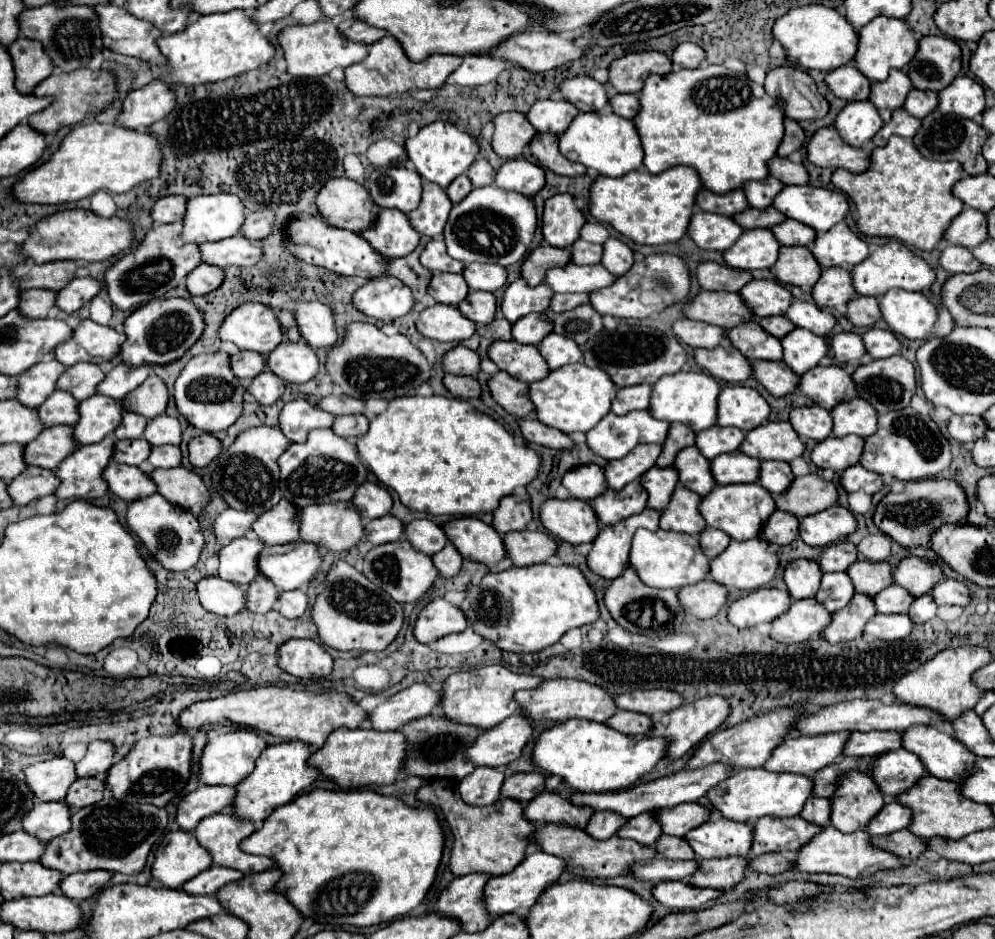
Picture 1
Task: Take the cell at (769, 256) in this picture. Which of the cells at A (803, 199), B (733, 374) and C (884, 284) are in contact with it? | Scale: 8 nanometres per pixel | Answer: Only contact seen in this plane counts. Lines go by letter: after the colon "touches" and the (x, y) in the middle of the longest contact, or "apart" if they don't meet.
A: apart
B: apart
C: apart

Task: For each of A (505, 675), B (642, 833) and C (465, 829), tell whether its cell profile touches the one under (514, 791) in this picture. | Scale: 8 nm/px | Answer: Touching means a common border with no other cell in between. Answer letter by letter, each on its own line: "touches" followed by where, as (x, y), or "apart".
A: apart
B: apart
C: touches (514, 799)

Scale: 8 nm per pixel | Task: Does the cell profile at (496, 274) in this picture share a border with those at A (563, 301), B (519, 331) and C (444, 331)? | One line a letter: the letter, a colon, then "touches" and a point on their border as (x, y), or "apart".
A: apart
B: apart
C: apart

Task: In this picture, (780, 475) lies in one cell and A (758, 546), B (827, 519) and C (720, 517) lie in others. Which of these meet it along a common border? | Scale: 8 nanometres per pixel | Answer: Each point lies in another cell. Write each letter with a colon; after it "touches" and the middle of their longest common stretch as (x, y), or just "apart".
A: apart
B: apart
C: touches (764, 487)

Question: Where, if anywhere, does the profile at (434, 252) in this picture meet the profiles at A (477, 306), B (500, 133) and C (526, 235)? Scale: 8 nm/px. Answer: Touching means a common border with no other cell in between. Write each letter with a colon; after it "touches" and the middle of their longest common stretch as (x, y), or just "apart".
A: apart
B: apart
C: touches (449, 254)

